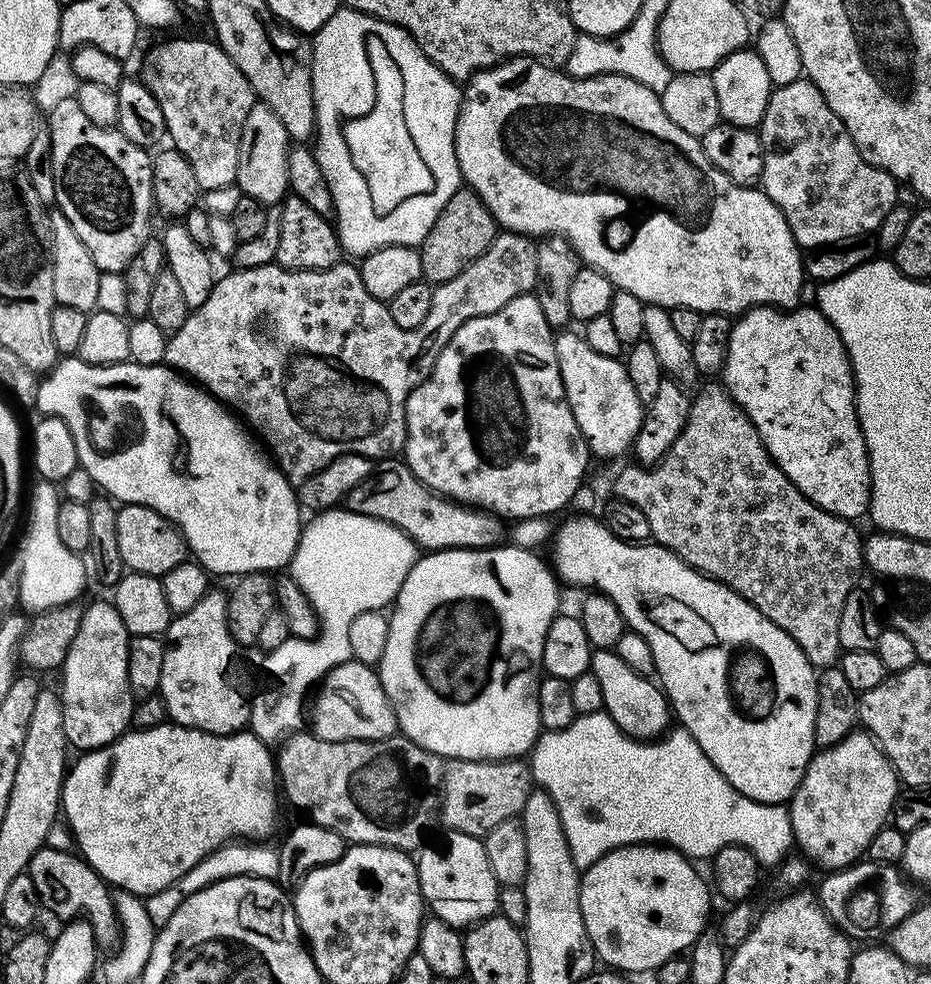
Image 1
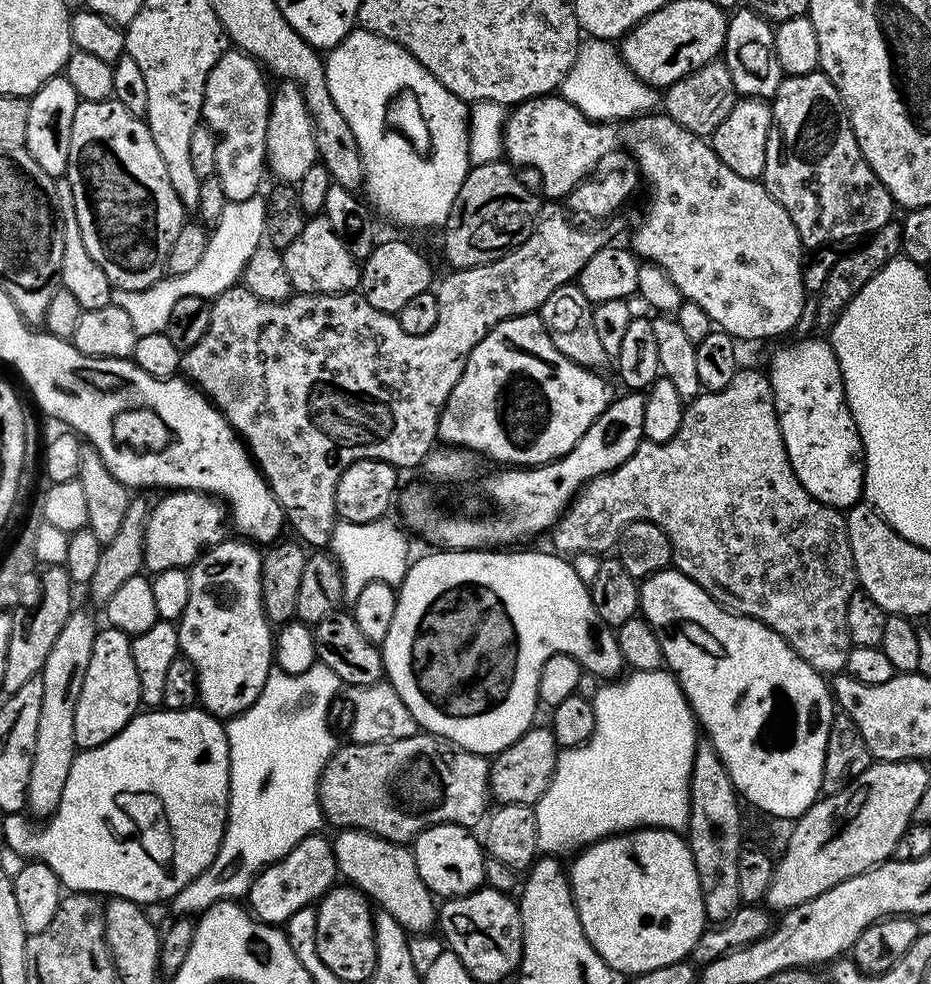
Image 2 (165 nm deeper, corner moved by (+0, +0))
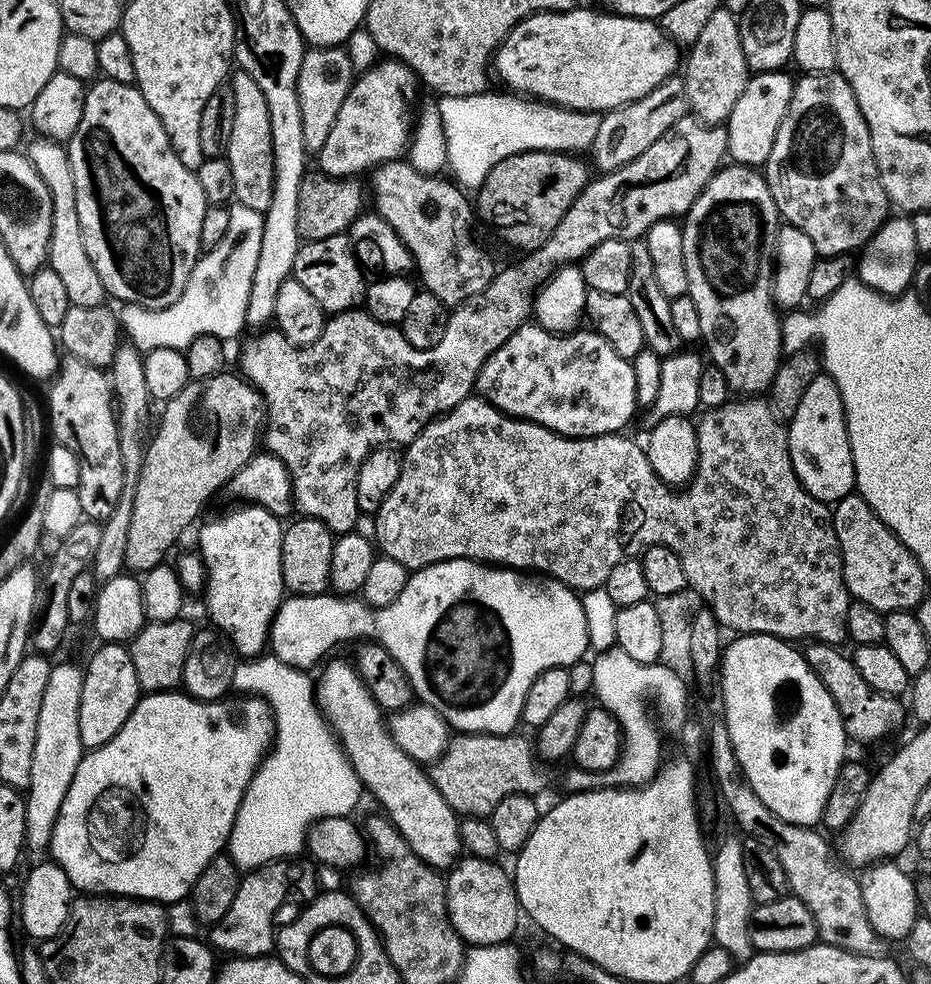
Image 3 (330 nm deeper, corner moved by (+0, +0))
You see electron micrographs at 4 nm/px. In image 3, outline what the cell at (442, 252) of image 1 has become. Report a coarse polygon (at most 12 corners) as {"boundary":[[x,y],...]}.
{"boundary":[[567,152],[502,158],[475,189],[481,216],[524,254],[588,185]]}

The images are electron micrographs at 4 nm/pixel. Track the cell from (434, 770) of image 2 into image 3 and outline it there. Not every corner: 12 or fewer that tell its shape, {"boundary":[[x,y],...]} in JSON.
{"boundary":[[465,732],[431,765],[457,817],[491,817],[510,794],[539,797],[531,739]]}

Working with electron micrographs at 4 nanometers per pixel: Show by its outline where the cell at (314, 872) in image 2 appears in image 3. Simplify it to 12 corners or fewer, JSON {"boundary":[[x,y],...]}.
{"boundary":[[278,860],[241,879],[210,944],[229,957],[266,956],[276,911],[317,873]]}

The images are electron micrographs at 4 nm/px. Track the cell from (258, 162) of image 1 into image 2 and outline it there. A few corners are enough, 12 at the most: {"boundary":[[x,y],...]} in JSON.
{"boundary":[[292,80],[271,89],[266,168],[299,185],[318,162],[316,129]]}

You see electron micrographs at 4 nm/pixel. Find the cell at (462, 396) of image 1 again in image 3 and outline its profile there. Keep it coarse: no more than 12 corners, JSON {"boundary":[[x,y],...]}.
{"boundary":[[523,324],[475,391],[559,436],[638,412],[632,361],[591,330]]}

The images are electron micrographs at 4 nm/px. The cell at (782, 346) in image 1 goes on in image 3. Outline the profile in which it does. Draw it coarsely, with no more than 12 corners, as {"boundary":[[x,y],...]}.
{"boundary":[[810,382],[787,429],[804,489],[853,495],[842,394]]}

